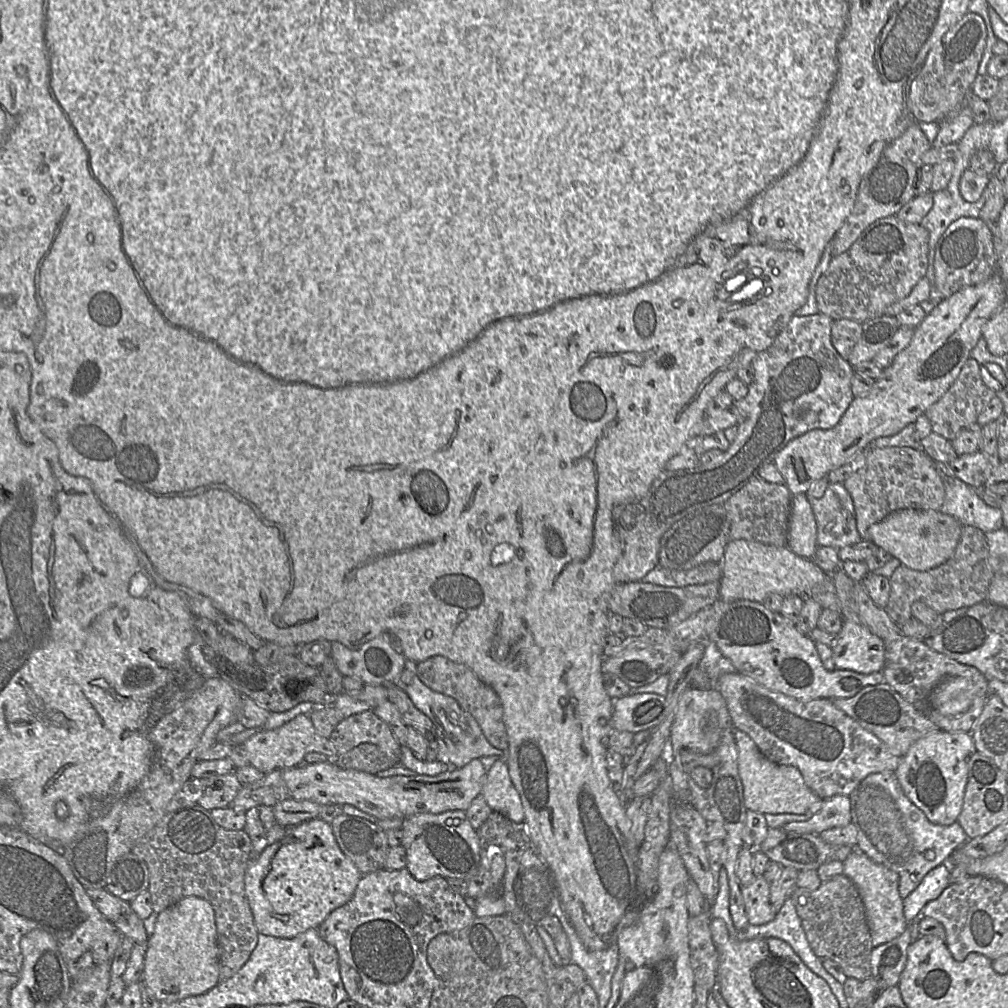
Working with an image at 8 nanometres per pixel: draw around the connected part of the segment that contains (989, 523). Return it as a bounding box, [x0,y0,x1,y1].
[934,461,1003,533]

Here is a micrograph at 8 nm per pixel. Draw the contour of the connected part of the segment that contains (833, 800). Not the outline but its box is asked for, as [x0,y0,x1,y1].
[783,795,851,834]

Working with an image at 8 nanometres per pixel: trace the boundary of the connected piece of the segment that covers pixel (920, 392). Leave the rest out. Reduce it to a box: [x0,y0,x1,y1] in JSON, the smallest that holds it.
[774,272,1006,495]

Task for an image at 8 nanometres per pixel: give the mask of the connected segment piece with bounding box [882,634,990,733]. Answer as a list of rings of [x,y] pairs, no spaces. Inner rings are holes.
[[[902,634],[901,637],[893,641],[884,641],[884,665],[882,673],[884,681],[896,690],[904,700],[923,710],[929,720],[939,729],[947,732],[969,732],[974,723],[981,715],[985,703],[990,696],[988,679],[977,668],[961,664],[948,656],[929,648],[924,641],[916,640]],[[947,677],[965,677],[970,679],[975,685],[976,698],[971,707],[964,713],[955,716],[942,715],[931,709],[927,704],[927,699],[933,689]]]

